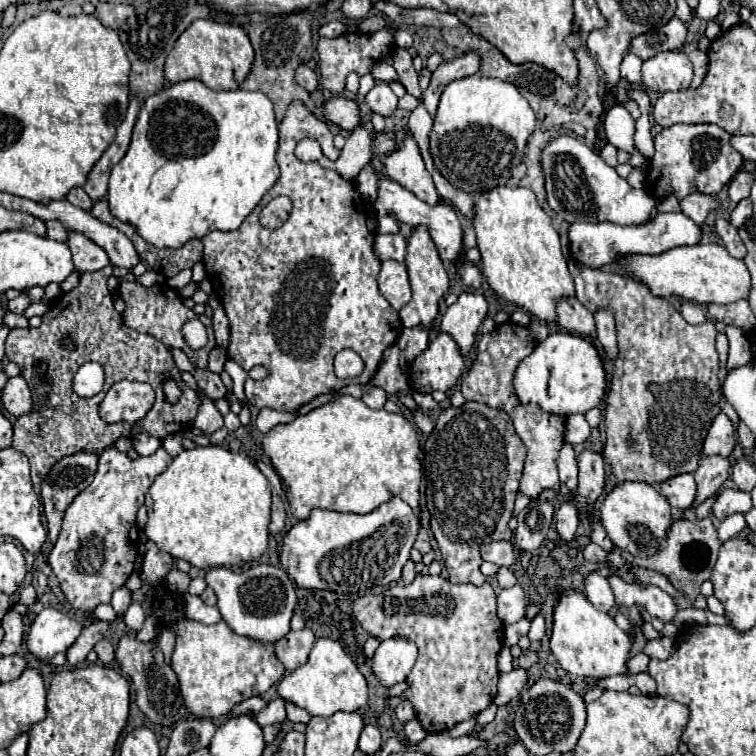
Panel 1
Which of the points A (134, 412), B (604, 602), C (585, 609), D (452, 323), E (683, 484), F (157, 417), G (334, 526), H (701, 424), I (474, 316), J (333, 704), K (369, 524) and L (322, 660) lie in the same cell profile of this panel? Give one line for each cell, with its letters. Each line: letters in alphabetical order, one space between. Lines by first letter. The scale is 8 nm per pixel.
A
B
C
D I
E
F
G K
H
J L

